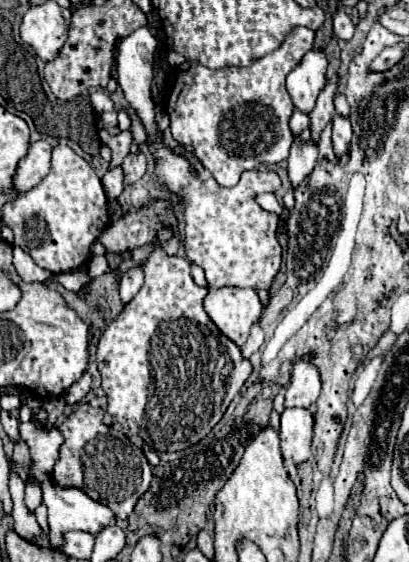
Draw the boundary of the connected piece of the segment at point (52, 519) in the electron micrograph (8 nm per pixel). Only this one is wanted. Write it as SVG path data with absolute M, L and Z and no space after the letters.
M51 480L43 482L41 488L43 488L43 504L49 508L49 528L51 528L49 542L51 542L51 546L59 546L59 536L67 530L81 530L81 532L89 532L89 534L99 534L105 526L115 522L115 516L107 506L95 502L79 488L61 488L59 484L53 484Z

